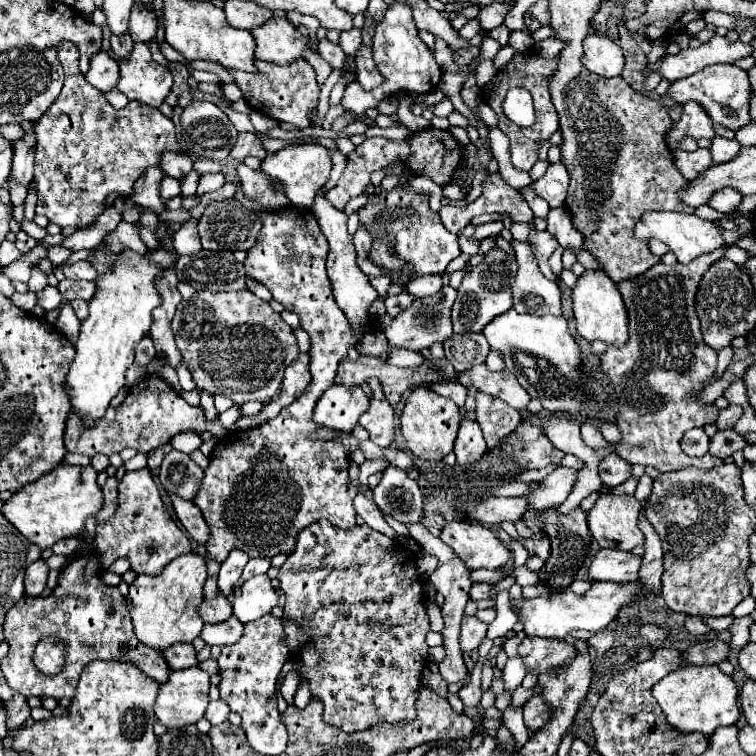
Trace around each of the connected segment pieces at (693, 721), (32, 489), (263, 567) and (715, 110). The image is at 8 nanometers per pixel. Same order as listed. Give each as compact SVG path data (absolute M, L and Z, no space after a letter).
M689 666L659 680L653 688L653 698L667 716L667 722L681 732L701 732L711 736L719 726L733 726L739 718L737 686L731 676L723 674L717 666Z
M59 464L57 468L53 468L53 472L21 488L19 494L15 492L3 504L5 518L41 550L53 546L55 554L71 556L81 544L75 536L85 528L85 518L91 514L97 514L103 508L103 494L95 480L97 480L97 472L91 466L83 468L83 466Z
M251 558L247 562L247 566L245 566L245 570L243 570L241 580L249 580L249 578L253 578L257 574L267 574L269 566L271 566L271 560L269 558Z
M713 64L689 78L681 78L681 80L673 82L669 86L667 94L677 104L685 104L689 100L699 102L705 108L707 116L713 118L713 124L721 124L731 130L739 130L741 126L751 122L751 118L749 118L749 88L751 88L749 76L745 70L741 70L733 64Z

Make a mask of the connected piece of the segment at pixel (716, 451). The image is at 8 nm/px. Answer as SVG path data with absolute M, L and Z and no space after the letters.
M719 430L719 432L711 438L709 454L725 460L725 458L729 458L735 450L743 450L743 448L745 448L745 440L743 440L743 436L739 436L735 430Z

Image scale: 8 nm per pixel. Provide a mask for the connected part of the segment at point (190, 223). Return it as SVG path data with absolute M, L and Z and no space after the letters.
M189 218L173 236L173 246L179 254L195 254L201 250L201 240L197 234L197 220Z

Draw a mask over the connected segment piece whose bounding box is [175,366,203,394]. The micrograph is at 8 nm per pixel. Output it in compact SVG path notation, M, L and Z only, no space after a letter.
M181 366L181 368L175 368L175 370L177 370L179 382L181 382L181 386L183 386L183 390L185 390L185 392L197 390L199 394L203 394L203 390L201 390L201 388L195 388L195 384L193 384L193 378L191 378L191 374L189 374L189 370L187 370L185 366Z

